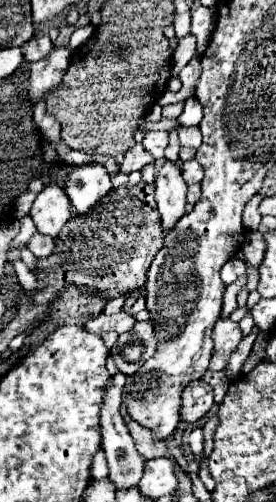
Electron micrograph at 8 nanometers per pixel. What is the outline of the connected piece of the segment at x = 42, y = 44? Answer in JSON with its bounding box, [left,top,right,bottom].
[24,35,54,61]

